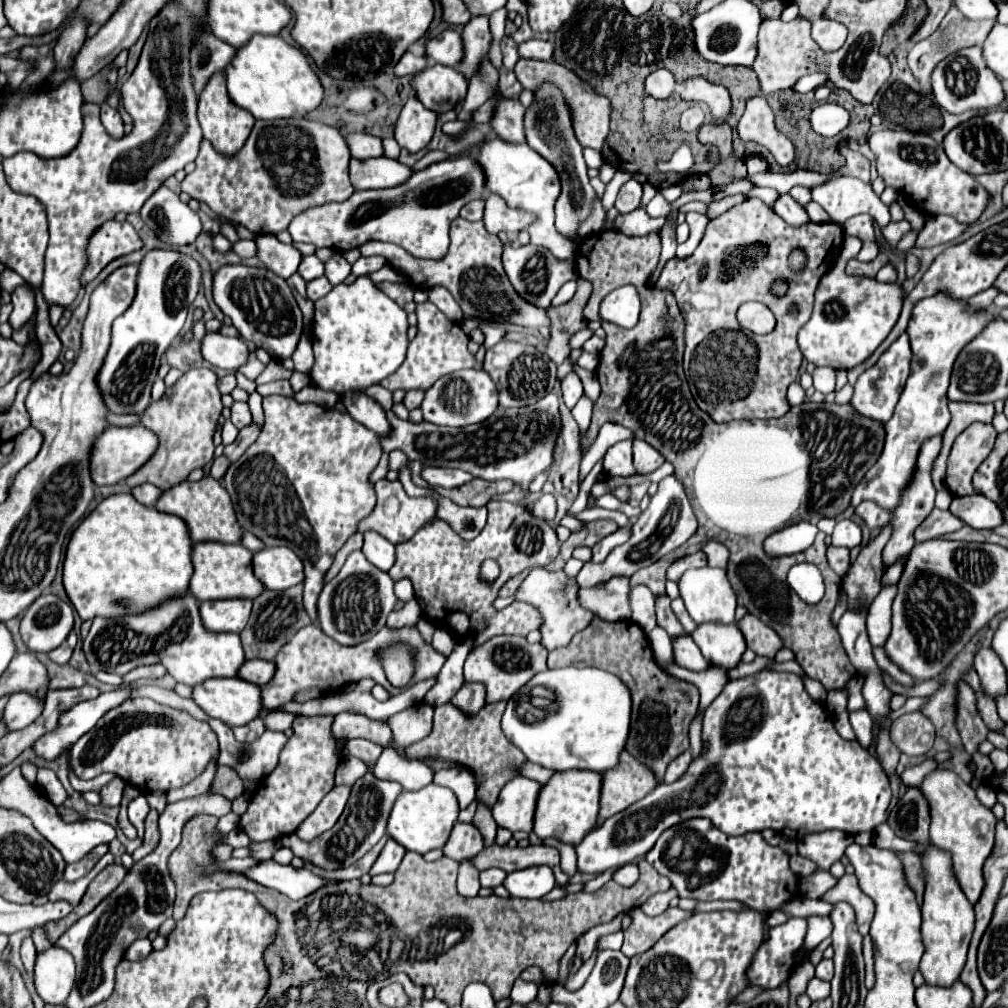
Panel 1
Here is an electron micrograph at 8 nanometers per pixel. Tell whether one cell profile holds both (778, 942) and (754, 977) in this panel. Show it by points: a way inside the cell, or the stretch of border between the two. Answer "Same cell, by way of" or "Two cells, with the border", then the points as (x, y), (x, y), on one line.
Same cell, by way of (769, 968), (754, 976)

